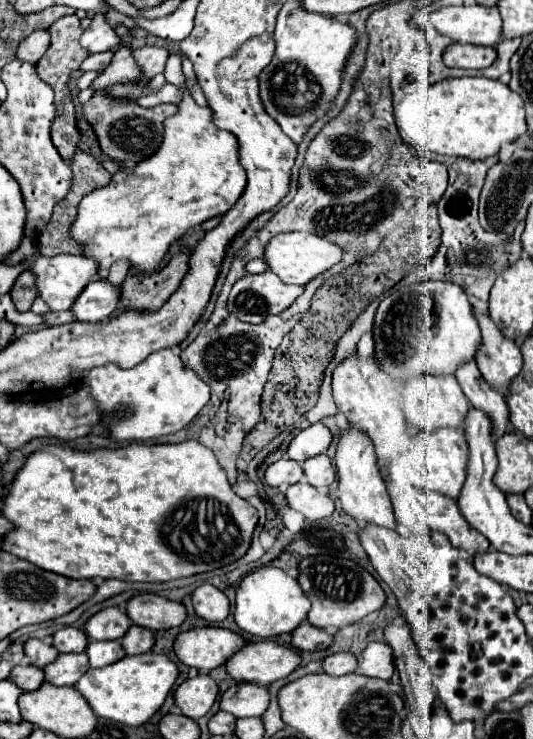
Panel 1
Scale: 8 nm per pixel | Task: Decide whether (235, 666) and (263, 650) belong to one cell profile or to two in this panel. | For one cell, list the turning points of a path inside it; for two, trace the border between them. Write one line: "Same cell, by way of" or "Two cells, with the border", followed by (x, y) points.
Same cell, by way of (252, 650)

